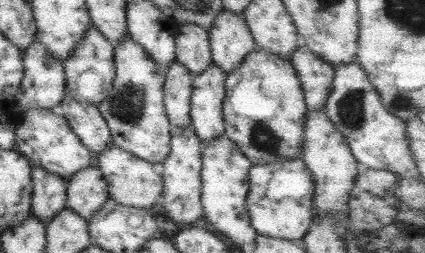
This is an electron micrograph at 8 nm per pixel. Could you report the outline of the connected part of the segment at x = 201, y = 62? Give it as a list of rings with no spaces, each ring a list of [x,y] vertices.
[[[182,23],[175,35],[176,61],[195,76],[212,63],[208,30],[196,23]]]

